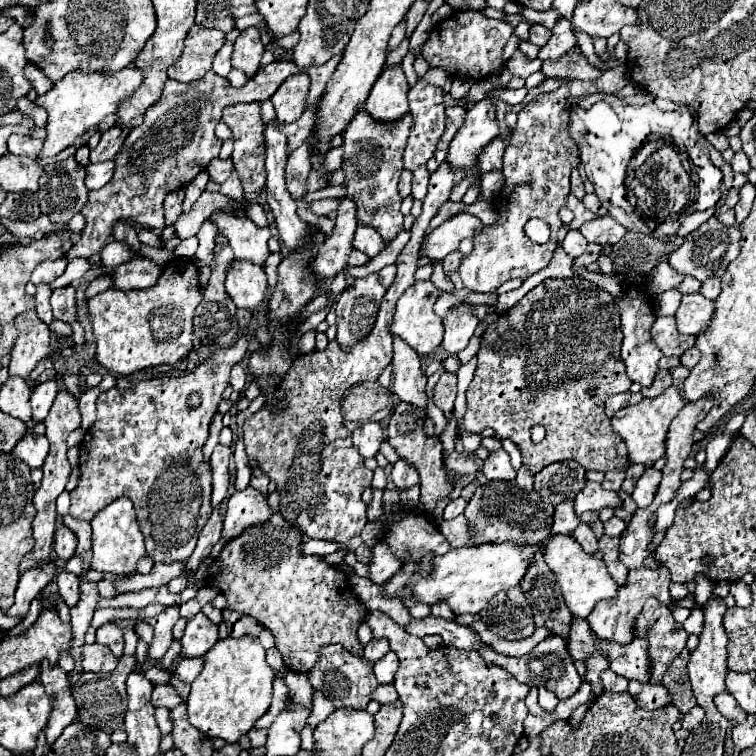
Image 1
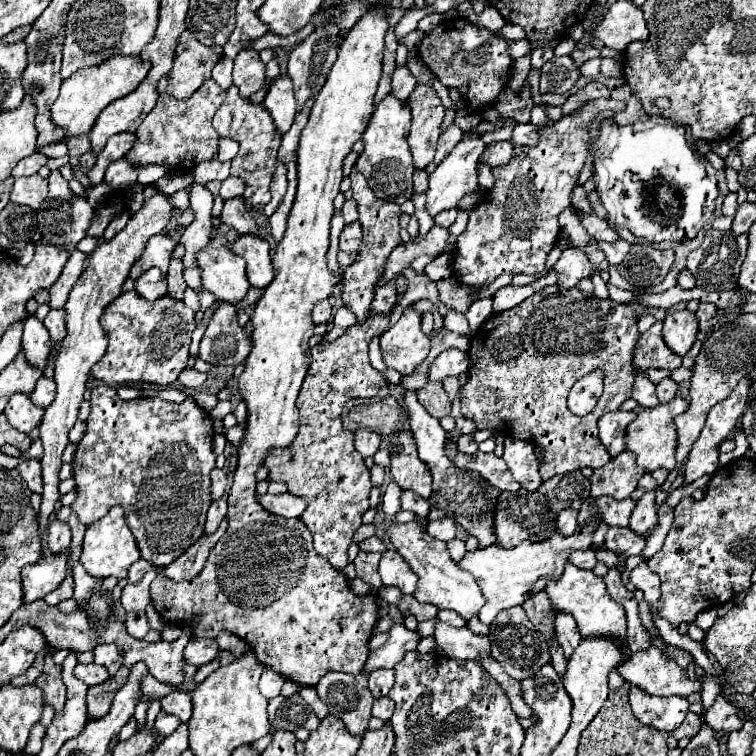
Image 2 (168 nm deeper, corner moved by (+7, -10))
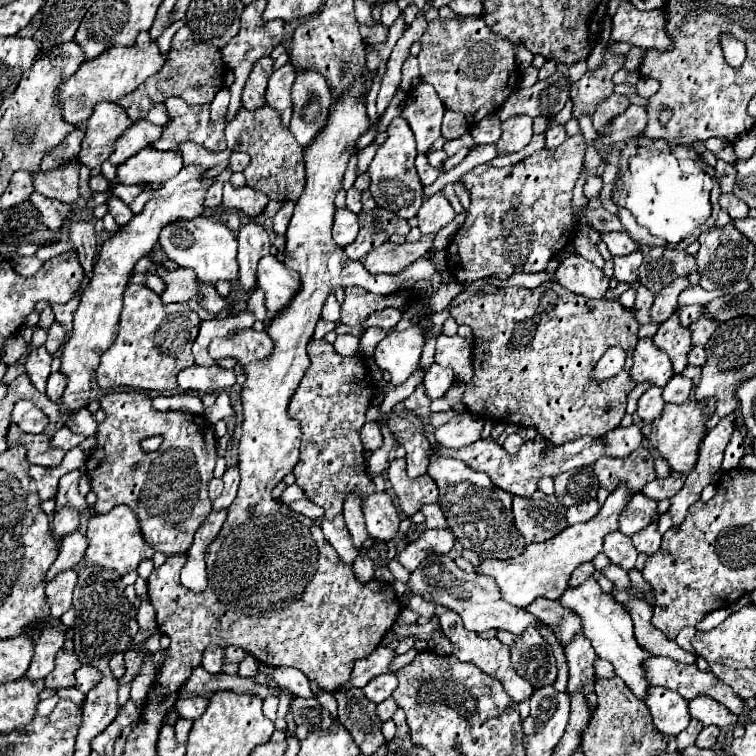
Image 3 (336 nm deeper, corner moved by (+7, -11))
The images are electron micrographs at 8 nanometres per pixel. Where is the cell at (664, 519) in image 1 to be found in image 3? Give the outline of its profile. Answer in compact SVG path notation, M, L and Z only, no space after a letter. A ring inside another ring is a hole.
M611 532L609 536L605 536L605 556L621 566L625 572L635 568L635 560L637 560L637 550L631 544L631 538L621 534L621 532Z

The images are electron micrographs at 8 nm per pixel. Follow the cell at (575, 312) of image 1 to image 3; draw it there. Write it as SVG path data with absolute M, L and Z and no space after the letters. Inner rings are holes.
M545 280L537 288L497 288L495 294L475 292L463 304L453 306L451 316L457 324L467 324L473 330L475 376L463 394L469 412L503 424L535 426L539 436L553 444L571 442L581 436L597 438L619 426L625 416L627 396L635 388L635 382L629 376L631 356L639 340L639 322L635 320L633 310L625 310L619 302L591 300L573 294L561 288L557 280ZM611 346L625 348L625 366L617 376L597 382L593 378L593 368Z

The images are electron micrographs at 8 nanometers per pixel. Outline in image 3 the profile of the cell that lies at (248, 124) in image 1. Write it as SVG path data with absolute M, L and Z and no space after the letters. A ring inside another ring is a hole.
M265 106L253 112L241 108L237 118L231 124L227 124L225 138L229 150L247 152L251 156L251 164L243 172L247 178L247 186L267 194L271 200L299 200L305 188L303 148L297 144L293 134L281 126L281 114L275 108Z

